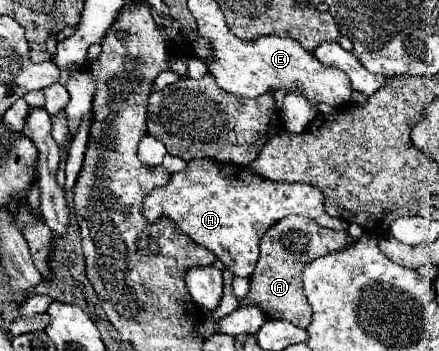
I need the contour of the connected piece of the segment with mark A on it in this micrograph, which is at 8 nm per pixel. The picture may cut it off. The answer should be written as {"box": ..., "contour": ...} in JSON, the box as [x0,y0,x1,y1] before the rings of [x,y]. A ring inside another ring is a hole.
{"box":[240,216,356,328],"contour":[[[300,216],[282,218],[260,240],[260,258],[254,274],[250,276],[250,292],[240,304],[246,304],[246,302],[258,304],[268,314],[268,318],[288,320],[300,328],[306,328],[312,314],[310,314],[310,304],[302,292],[304,266],[320,256],[332,254],[336,250],[338,252],[346,250],[352,244],[356,244],[356,240],[350,238],[348,232],[344,230],[322,228],[316,222],[310,222]]]}

